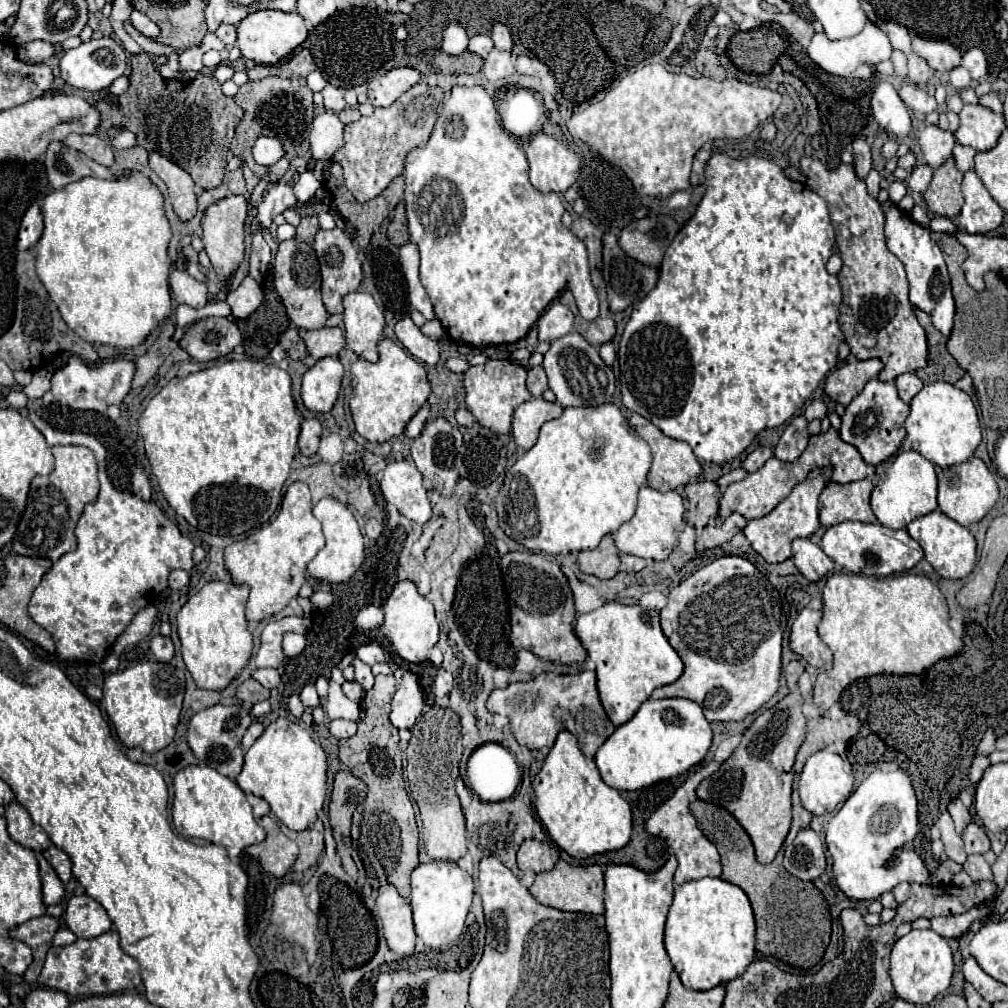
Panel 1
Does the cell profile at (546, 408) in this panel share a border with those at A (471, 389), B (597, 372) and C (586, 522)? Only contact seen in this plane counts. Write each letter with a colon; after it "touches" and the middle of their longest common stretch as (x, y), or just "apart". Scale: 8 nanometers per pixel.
A: touches (514, 412)
B: touches (559, 404)
C: touches (540, 428)

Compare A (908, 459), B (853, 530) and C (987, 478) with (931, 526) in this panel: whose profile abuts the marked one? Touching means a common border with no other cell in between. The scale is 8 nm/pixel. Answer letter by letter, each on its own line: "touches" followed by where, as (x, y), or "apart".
A: touches (921, 515)
B: touches (915, 541)
C: touches (950, 518)

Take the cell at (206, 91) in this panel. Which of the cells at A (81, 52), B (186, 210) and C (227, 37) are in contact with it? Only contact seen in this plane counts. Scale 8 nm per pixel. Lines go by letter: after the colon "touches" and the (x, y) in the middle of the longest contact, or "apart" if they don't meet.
A: touches (129, 65)
B: touches (176, 165)
C: apart

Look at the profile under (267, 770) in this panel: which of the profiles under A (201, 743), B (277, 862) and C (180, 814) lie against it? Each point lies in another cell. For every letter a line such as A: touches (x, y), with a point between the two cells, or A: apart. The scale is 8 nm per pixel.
A: touches (241, 767)
B: touches (276, 819)
C: touches (240, 788)

